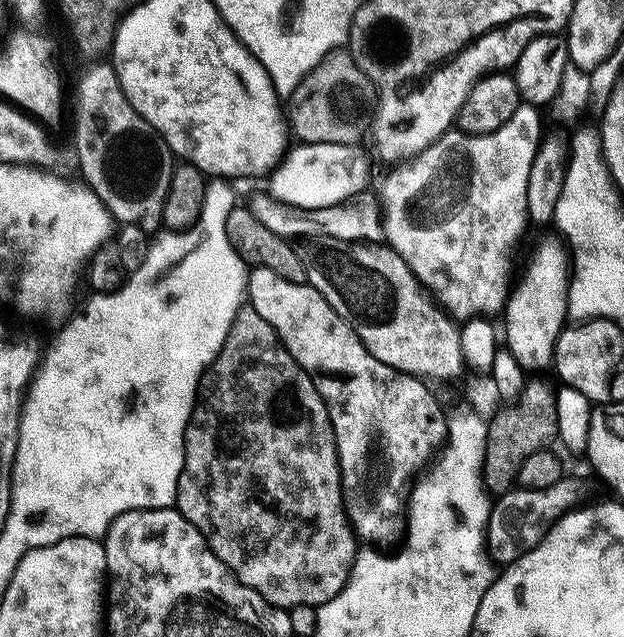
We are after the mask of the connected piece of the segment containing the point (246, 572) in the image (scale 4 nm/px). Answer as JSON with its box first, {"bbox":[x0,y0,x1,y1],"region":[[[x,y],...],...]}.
{"bbox":[174,306,358,610],"region":[[[242,306],[238,310],[226,334],[222,350],[200,379],[200,391],[196,394],[196,404],[192,407],[192,416],[188,419],[184,431],[180,477],[174,481],[174,507],[197,528],[207,542],[209,550],[228,567],[228,571],[237,580],[250,586],[250,590],[262,594],[262,598],[266,598],[266,602],[270,602],[276,608],[287,610],[294,606],[319,606],[330,602],[330,598],[334,598],[343,590],[349,574],[352,573],[352,564],[356,561],[358,551],[358,538],[348,523],[348,515],[344,512],[344,495],[340,489],[340,463],[326,402],[318,394],[306,370],[302,370],[302,366],[298,366],[298,362],[294,362],[292,355],[282,346],[270,322],[266,322],[266,318],[262,318],[262,314],[258,314],[250,306]]]}

